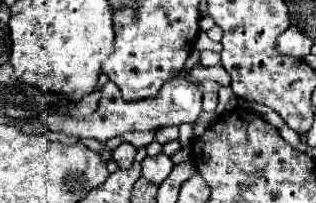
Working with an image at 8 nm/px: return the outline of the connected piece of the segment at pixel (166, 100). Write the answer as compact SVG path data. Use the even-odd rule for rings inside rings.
M176 76L172 80L168 80L160 94L156 98L144 98L144 100L136 100L136 102L124 102L120 90L114 86L114 82L108 82L102 90L102 98L100 98L100 106L98 110L90 116L90 118L60 118L60 116L48 116L46 120L46 128L54 130L54 132L64 132L70 136L80 136L80 138L94 138L100 142L106 142L110 138L116 138L124 132L132 132L132 130L156 130L156 128L164 128L164 126L180 126L184 122L196 122L200 112L202 112L202 90L192 84L186 76Z

